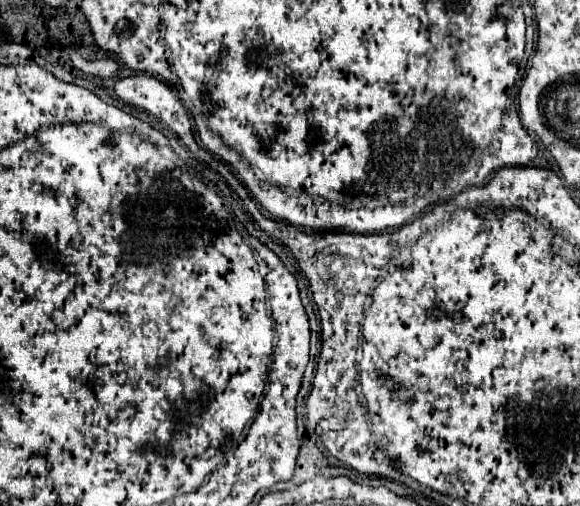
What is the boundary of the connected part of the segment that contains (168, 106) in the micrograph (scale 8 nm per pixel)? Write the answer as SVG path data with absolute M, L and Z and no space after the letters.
M145 73L118 79L118 81L116 81L116 95L118 95L124 103L128 103L128 105L138 107L138 109L144 109L144 111L148 111L150 115L160 117L160 119L168 125L168 129L172 129L172 131L184 141L184 145L186 145L190 151L202 151L202 149L198 147L198 143L194 141L192 125L190 125L190 119L188 119L188 113L186 113L184 105L174 97L174 93L170 91L170 87L168 87L166 83L162 83L160 79L156 79L156 77Z

